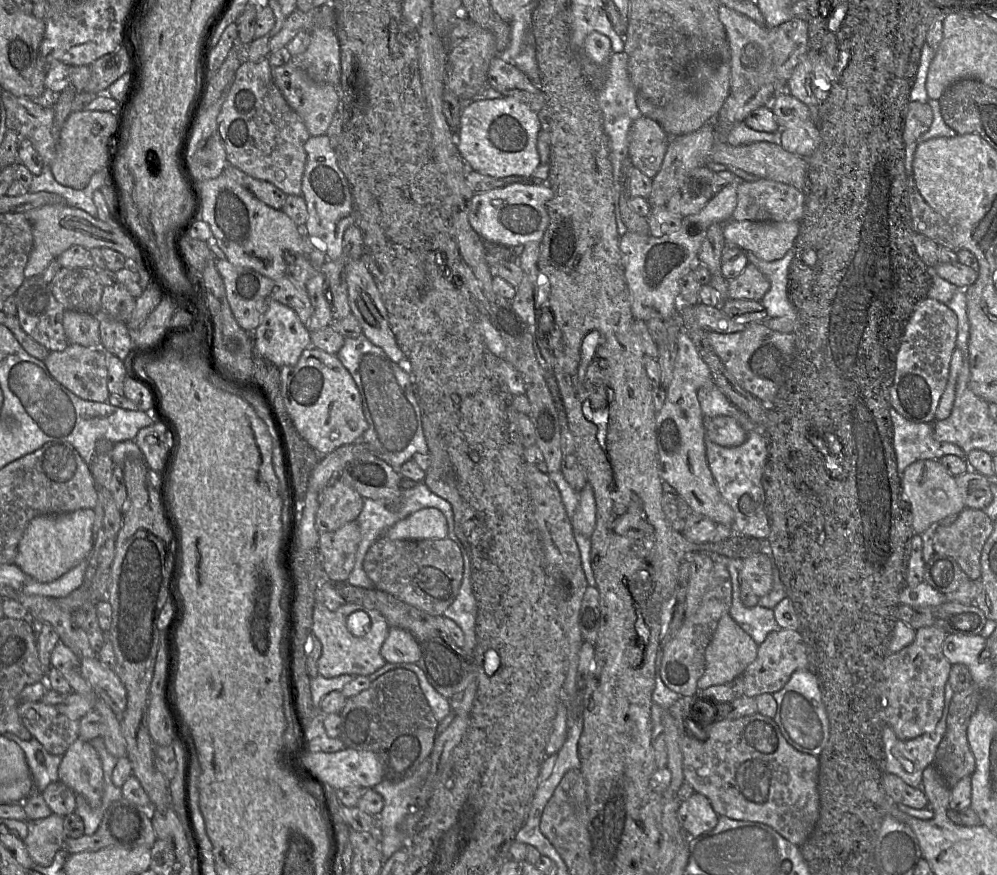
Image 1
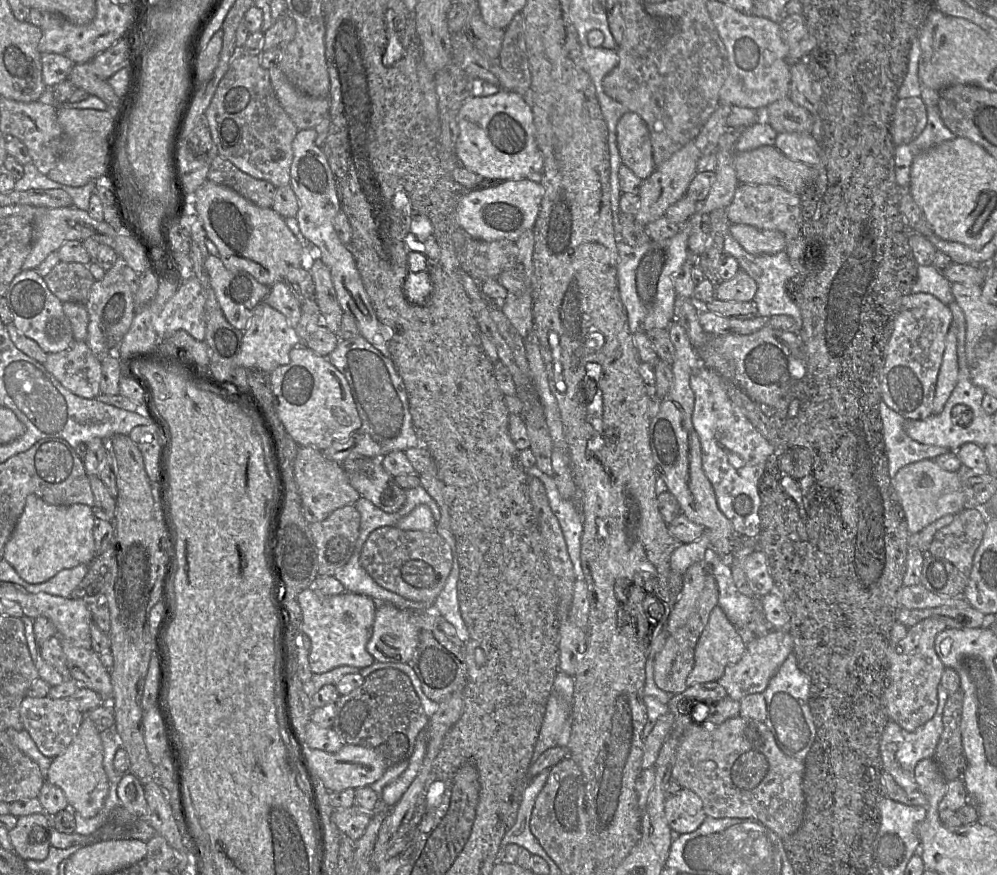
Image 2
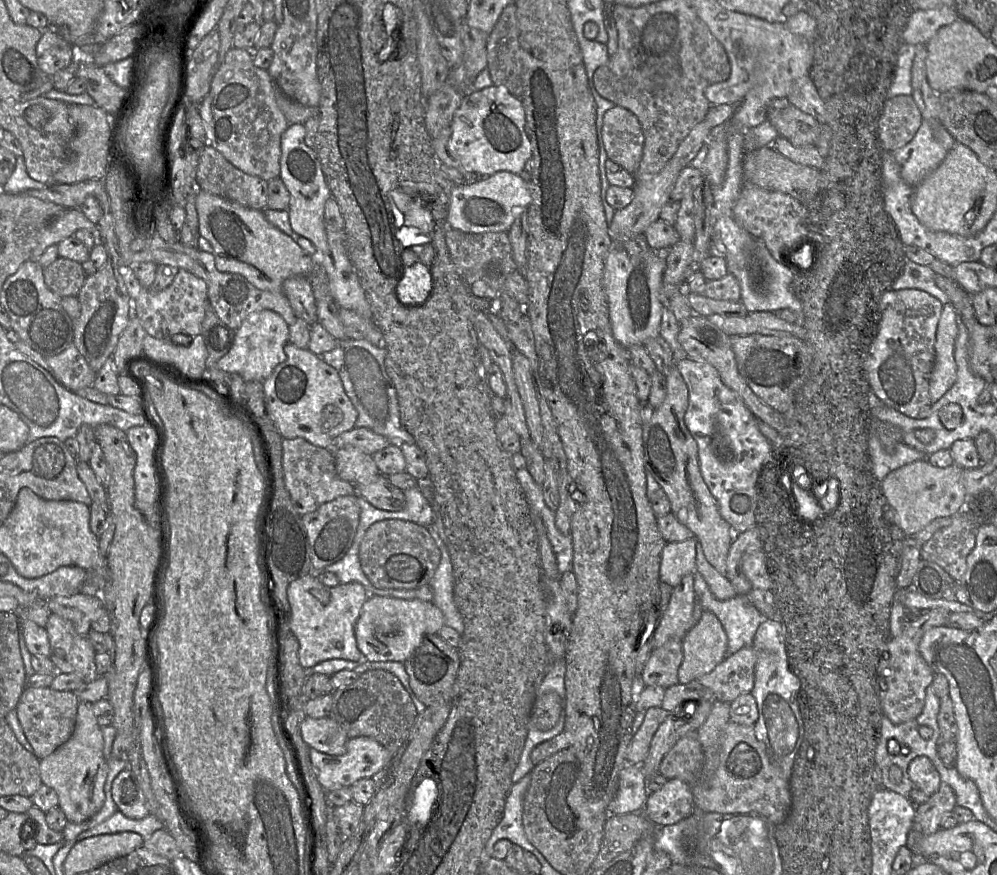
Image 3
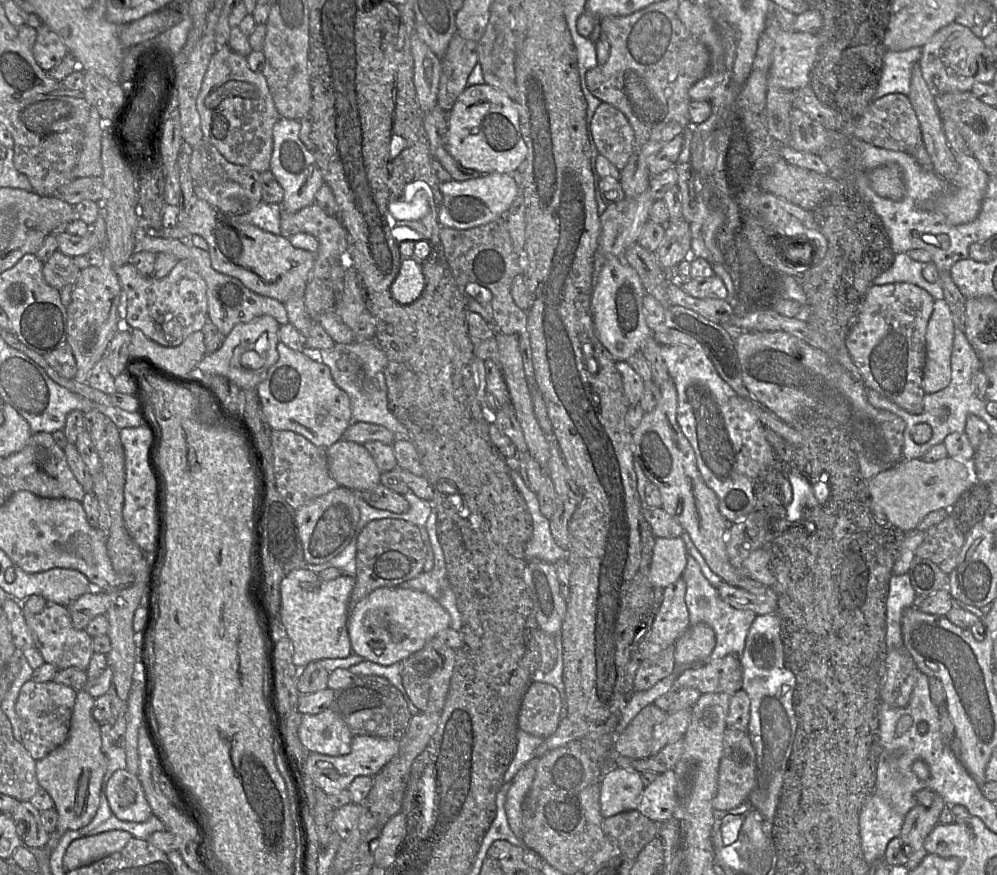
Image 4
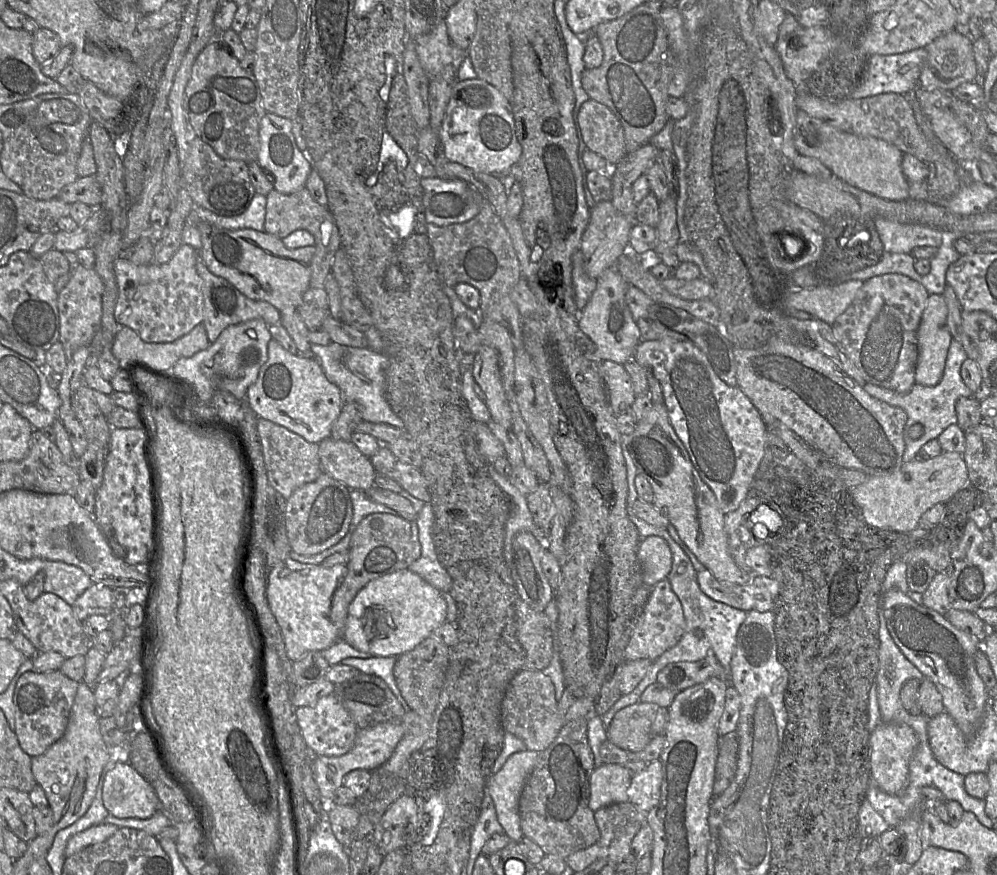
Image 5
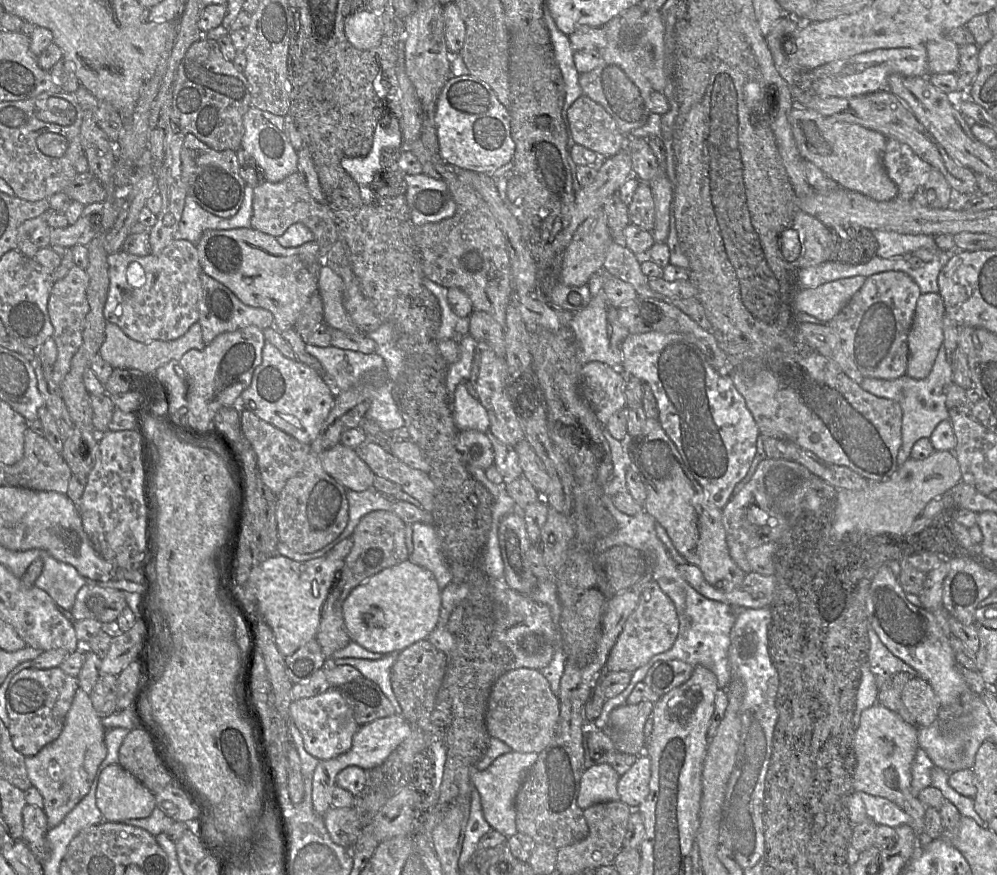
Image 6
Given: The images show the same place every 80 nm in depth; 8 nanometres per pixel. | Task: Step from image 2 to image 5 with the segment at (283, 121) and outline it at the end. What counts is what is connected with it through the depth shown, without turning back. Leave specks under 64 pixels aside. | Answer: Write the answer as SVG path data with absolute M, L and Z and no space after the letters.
M210 42L197 56L185 89L183 107L197 137L209 144L222 158L257 162L260 148L259 125L266 110L262 106L260 90L252 73L245 71L240 61L231 56L222 42Z

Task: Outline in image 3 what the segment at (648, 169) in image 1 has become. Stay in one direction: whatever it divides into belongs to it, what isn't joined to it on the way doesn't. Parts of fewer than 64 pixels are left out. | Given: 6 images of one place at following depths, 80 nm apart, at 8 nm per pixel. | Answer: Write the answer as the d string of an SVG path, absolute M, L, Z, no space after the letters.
M615 106L605 112L599 130L607 157L635 174L643 154L644 136L638 118L629 110Z

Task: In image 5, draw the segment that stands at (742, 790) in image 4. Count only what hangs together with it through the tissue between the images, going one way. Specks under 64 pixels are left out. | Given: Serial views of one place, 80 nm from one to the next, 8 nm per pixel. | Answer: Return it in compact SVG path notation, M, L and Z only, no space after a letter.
M736 731L720 736L713 799L719 798L733 780L737 770L738 751L739 741Z

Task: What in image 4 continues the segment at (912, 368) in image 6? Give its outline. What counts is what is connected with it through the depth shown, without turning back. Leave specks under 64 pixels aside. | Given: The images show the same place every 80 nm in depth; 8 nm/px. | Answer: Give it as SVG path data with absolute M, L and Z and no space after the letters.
M936 299L926 332L926 363L922 386L926 393L946 388L951 381L951 354L956 327L946 300Z

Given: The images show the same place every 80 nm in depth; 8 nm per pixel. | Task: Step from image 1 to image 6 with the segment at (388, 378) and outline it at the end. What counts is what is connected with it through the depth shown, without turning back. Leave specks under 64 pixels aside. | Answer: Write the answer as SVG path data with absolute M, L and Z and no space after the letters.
M306 344L306 350L317 358L324 368L327 379L336 391L351 388L362 390L369 399L366 417L373 420L386 433L405 425L405 420L394 399L394 388L387 379L387 369L384 359L377 353L363 353L354 350L341 349L332 345L318 347Z

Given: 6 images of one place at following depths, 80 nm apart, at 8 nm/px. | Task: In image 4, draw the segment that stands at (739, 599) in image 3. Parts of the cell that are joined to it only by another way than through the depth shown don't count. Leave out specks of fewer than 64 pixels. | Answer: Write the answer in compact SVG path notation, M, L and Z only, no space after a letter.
M689 554L681 579L686 583L685 602L689 612L690 626L706 623L715 633L716 644L708 660L724 658L730 654L739 655L745 647L749 628L757 614L751 610L736 609L722 600L716 587L702 574L698 563Z

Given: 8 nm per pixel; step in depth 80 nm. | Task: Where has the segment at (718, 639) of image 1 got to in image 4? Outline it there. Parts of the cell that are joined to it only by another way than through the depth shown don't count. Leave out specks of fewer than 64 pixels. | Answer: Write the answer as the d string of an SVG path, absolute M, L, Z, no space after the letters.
M706 623L690 626L675 642L675 675L686 668L705 662L716 644L714 630Z

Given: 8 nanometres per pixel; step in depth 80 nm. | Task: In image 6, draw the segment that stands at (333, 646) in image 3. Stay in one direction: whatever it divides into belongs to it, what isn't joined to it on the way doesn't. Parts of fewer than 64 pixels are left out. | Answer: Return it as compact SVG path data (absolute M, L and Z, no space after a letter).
M277 555L268 558L250 571L246 583L254 591L259 611L272 629L278 650L284 657L292 655L302 645L315 639L320 624L322 605L340 578L343 565L344 561L331 560L327 556L299 562Z

